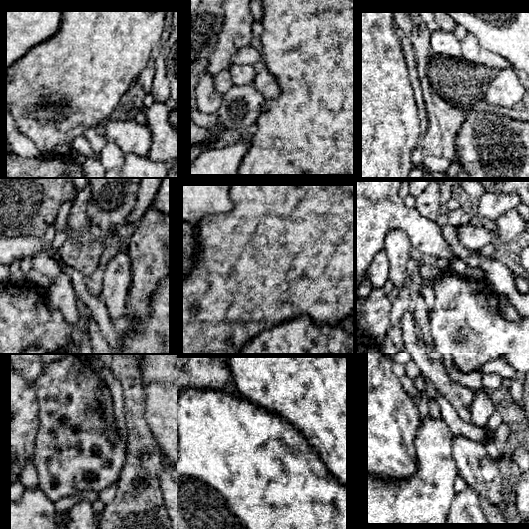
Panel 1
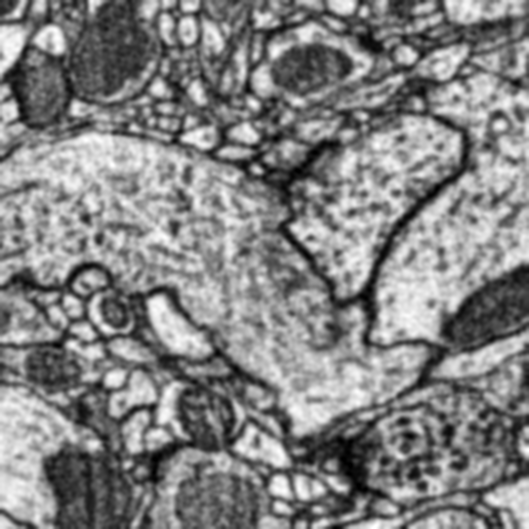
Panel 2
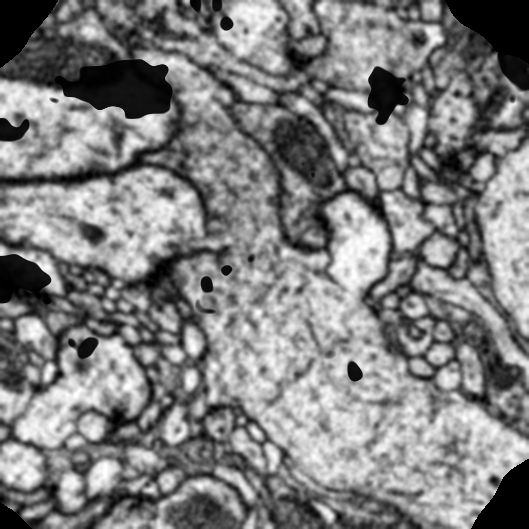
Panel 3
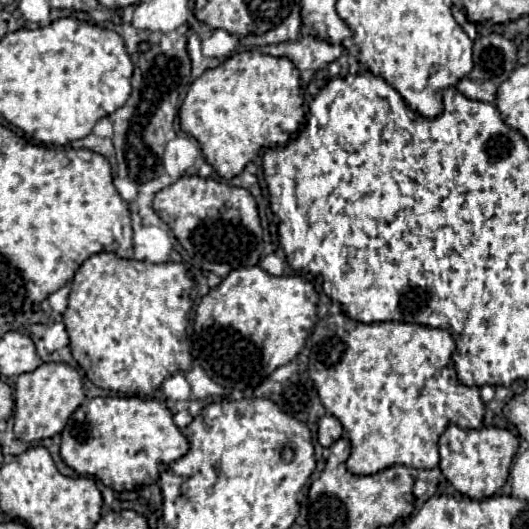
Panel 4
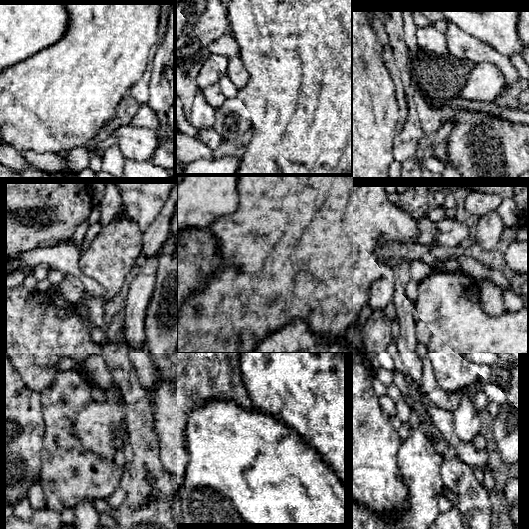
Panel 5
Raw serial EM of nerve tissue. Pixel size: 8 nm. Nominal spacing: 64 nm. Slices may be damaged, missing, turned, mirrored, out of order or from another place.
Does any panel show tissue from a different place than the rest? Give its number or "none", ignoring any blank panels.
4

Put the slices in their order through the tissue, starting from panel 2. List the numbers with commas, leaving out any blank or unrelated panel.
2, 1, 5, 3

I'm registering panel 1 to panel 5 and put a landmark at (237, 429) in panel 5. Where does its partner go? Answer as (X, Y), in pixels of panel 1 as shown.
(230, 430)

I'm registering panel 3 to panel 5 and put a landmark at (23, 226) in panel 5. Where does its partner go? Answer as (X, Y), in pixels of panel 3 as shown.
(463, 100)

